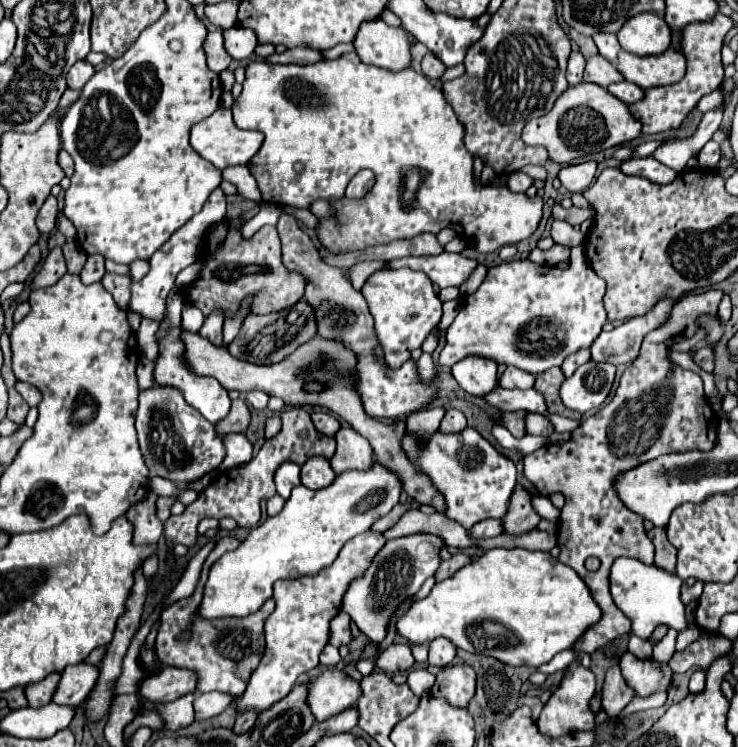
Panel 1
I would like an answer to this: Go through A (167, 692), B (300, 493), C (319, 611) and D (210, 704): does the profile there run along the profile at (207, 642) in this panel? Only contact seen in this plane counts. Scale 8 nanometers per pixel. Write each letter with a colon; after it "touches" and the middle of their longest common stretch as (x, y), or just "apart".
A: touches (184, 668)
B: touches (226, 616)
C: touches (264, 647)
D: touches (216, 691)

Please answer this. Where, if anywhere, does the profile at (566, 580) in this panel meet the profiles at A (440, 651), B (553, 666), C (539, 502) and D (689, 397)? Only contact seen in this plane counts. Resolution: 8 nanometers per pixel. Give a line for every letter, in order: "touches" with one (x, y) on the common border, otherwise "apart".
A: touches (444, 638)
B: touches (553, 656)
C: apart
D: touches (590, 594)

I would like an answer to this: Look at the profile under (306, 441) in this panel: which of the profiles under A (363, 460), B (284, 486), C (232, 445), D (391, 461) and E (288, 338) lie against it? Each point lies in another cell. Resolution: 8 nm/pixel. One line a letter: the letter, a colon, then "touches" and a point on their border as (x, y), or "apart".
A: touches (335, 447)
B: touches (276, 469)
C: touches (236, 466)
D: touches (294, 406)
E: apart

